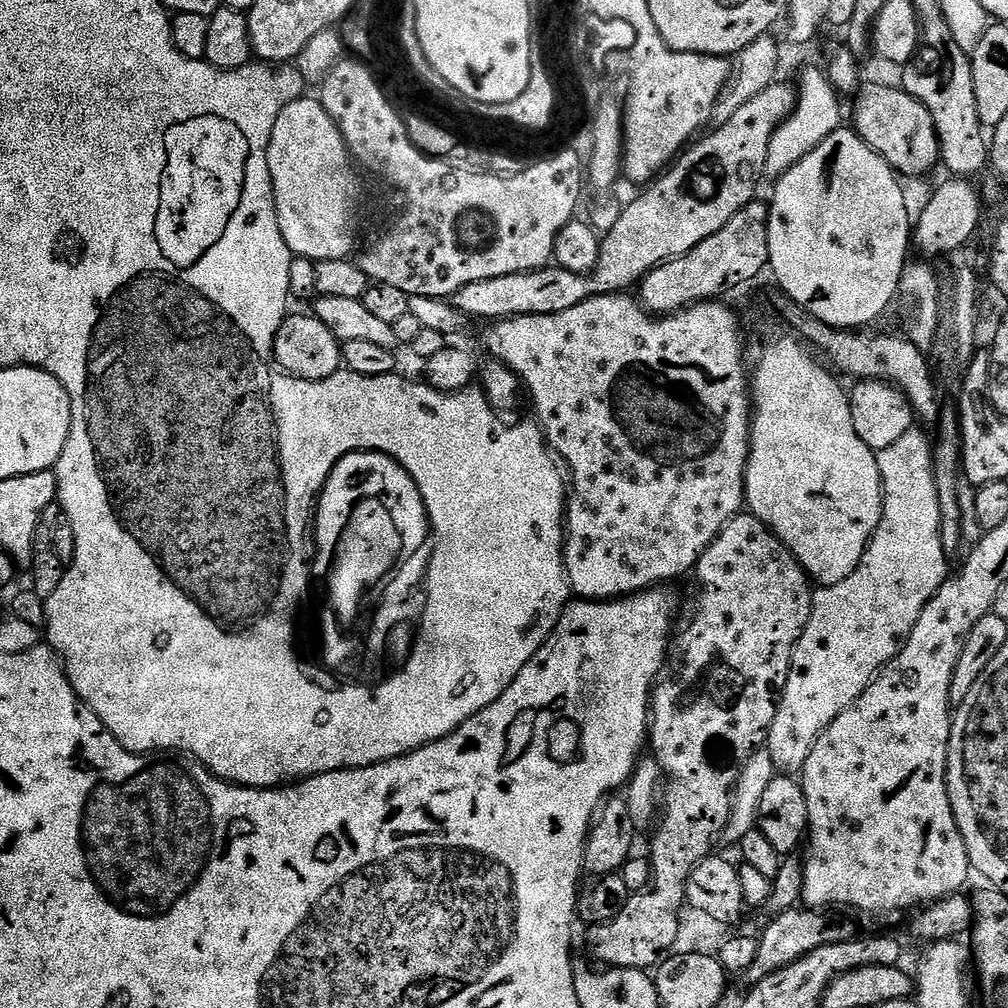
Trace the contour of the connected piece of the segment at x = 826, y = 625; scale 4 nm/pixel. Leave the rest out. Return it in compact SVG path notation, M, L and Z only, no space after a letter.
M913 426L898 442L876 453L878 470L884 483L884 513L878 530L872 535L868 548L862 554L854 574L837 584L817 587L812 593L812 609L802 638L794 646L790 678L776 707L774 722L766 733L766 747L777 773L799 777L804 771L806 758L814 750L814 742L872 684L872 680L906 646L926 602L944 585L950 575L950 557L942 550L938 486L934 482L932 450L934 444L919 427Z

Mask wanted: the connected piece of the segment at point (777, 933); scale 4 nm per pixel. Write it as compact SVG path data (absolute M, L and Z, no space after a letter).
M793 910L783 912L780 916L771 917L767 922L768 929L759 933L758 958L746 973L749 981L755 982L798 962L806 954L818 950L820 946L834 942L846 942L857 935L856 924L840 910Z

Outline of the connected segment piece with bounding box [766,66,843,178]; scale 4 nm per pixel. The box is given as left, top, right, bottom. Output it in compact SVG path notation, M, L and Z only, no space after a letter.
M808 66L803 70L797 87L796 108L770 138L770 151L766 153L766 173L769 177L785 176L790 169L798 166L798 162L802 162L802 158L806 158L806 154L810 154L810 150L840 129L843 120L838 99L839 93L821 67Z

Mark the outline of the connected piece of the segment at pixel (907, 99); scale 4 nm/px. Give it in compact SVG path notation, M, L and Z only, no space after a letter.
M868 84L855 93L856 124L854 130L868 143L892 171L901 177L927 177L935 164L941 163L940 143L936 137L934 118L922 101L915 100L903 87Z

